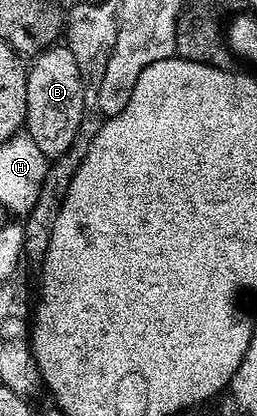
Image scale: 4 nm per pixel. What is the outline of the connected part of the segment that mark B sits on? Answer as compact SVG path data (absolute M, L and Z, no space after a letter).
M66 45L48 47L34 56L27 73L27 121L25 134L33 137L33 145L47 155L48 160L65 155L77 137L77 129L85 114L83 92L85 80L77 69L77 57Z

